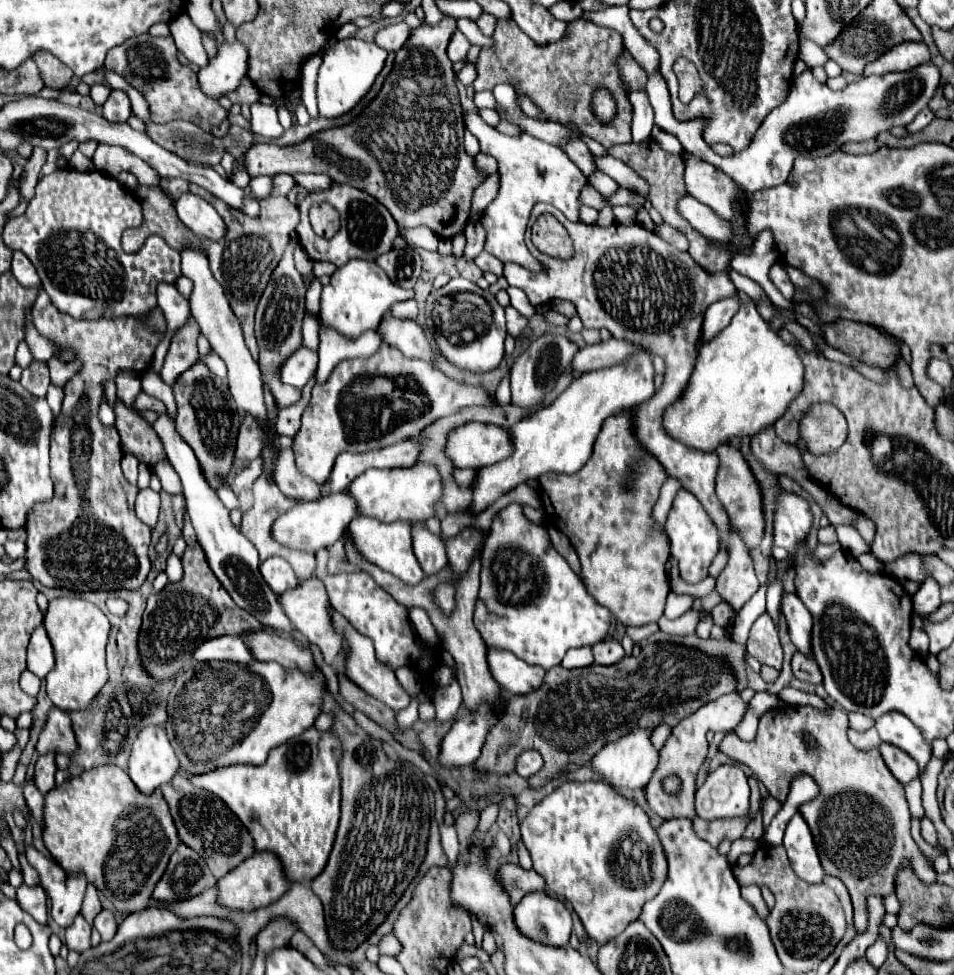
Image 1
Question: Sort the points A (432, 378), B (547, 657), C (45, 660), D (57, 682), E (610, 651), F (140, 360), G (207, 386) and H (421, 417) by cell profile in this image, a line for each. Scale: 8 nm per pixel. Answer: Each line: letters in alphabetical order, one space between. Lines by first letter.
A H
B
C
D
E
F
G

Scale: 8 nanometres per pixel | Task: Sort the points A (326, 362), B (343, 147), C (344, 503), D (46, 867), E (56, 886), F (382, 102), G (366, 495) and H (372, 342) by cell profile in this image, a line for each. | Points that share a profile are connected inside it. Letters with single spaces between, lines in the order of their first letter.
A H
B F
C
D E
G

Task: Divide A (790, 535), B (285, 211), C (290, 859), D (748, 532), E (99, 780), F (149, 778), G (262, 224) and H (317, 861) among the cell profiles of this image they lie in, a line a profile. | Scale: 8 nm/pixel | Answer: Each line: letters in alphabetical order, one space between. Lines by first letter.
A
B G
C H
D
E
F

